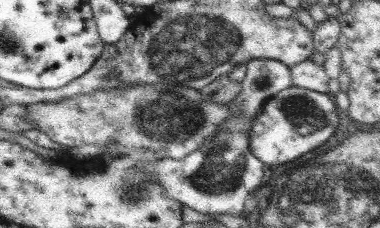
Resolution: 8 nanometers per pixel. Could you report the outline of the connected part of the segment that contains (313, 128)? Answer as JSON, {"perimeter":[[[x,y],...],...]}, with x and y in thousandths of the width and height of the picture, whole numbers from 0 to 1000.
{"perimeter":[[[763,377],[692,452],[684,496],[661,531],[653,649],[697,732],[724,728],[847,636],[887,548],[884,469],[858,412]]]}

